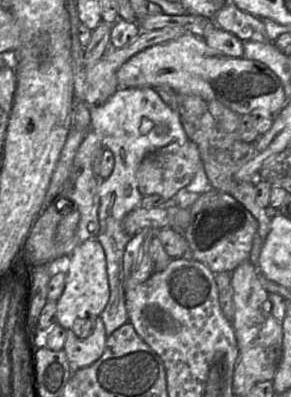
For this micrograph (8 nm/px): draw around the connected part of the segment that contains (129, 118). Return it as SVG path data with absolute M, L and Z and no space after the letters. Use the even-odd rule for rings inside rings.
M151 87L118 89L103 104L89 107L91 129L101 138L103 147L113 153L115 160L111 175L98 187L99 231L96 236L105 252L110 290L107 305L99 315L108 338L116 329L128 322L125 290L122 286L122 263L126 245L132 236L124 231L123 219L129 212L140 207L143 197L138 190L136 178L138 166L147 153L172 143L183 145L189 138L183 128L179 111L171 109ZM144 118L153 122L153 128L148 133L141 134L140 125ZM161 123L167 123L169 126L166 135L156 133L156 126Z

